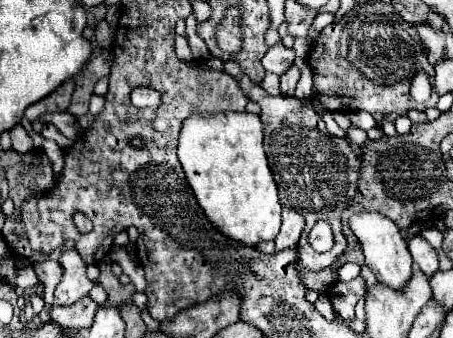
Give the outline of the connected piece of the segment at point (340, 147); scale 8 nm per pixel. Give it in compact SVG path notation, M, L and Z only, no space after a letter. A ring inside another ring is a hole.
M226 60L224 62L224 72L232 74L244 94L260 106L262 122L264 122L264 150L270 162L270 170L274 174L274 180L278 184L280 192L280 204L288 206L304 216L304 232L300 236L300 262L311 271L324 270L328 268L334 258L346 250L348 240L342 234L340 226L340 214L342 210L352 204L352 198L356 196L358 190L358 176L360 176L360 160L350 148L346 138L336 138L330 136L326 130L322 118L314 112L312 102L302 102L298 98L288 98L288 96L268 96L262 86L254 84L242 70L242 66L236 60ZM318 220L326 220L332 228L334 234L334 246L332 250L318 254L308 242L308 232L310 226Z

